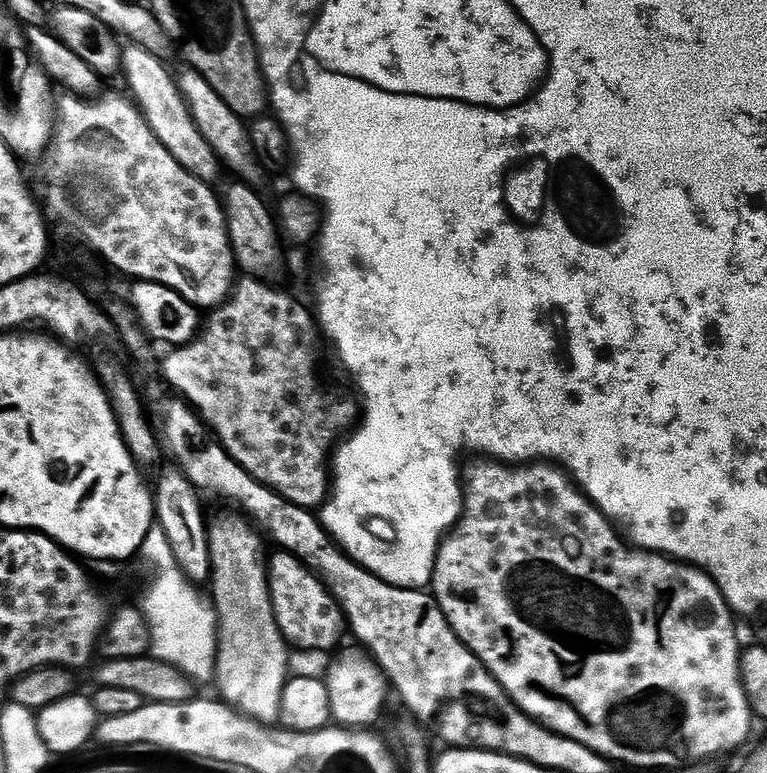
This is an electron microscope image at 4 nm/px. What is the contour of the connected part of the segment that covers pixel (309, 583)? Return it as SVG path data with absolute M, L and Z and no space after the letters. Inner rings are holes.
M277 551L277 556L270 560L270 587L272 590L272 609L276 615L276 621L285 641L293 649L305 648L308 652L324 652L332 648L340 640L340 635L346 632L344 613L341 612L336 599L324 584L323 580L306 567L302 561L291 552Z

